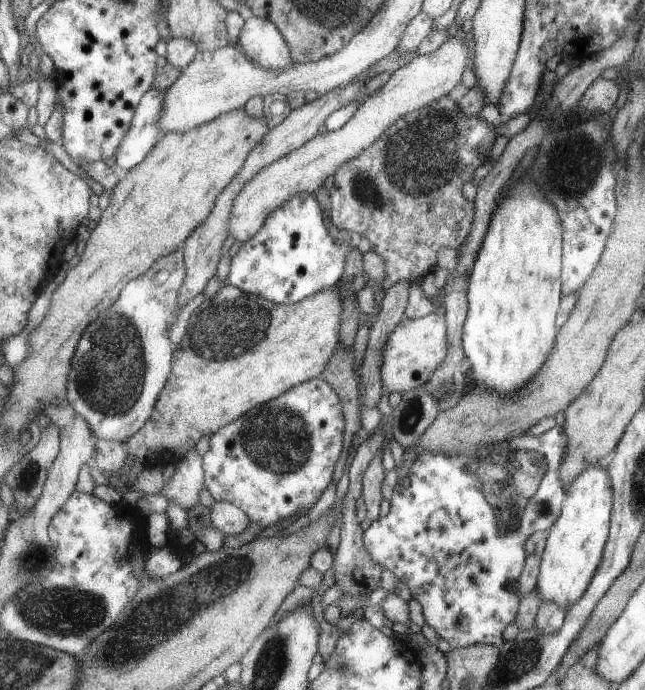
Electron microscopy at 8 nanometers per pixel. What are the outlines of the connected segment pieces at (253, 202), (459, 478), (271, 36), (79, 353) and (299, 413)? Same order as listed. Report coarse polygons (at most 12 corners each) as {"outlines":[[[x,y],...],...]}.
{"outlines":[[[448,37],[360,102],[342,128],[268,164],[234,198],[227,237],[253,239],[397,119],[447,96],[474,54]],[[564,426],[418,457],[373,560],[451,649],[500,647]],[[248,18],[238,42],[264,69],[294,63],[272,21]],[[183,253],[85,329],[64,400],[124,442],[173,369]],[[321,377],[210,436],[204,485],[262,528],[312,508],[342,454]]]}

